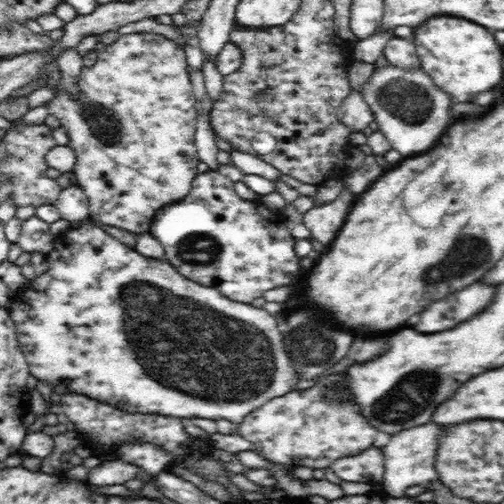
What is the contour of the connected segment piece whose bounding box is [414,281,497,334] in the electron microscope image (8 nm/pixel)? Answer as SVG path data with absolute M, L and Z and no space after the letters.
M479 281L469 284L464 290L456 292L454 296L448 296L446 300L438 300L430 304L426 312L418 316L418 322L414 324L414 328L426 334L454 328L456 322L460 324L468 320L470 316L481 313L492 302L496 286L496 284L484 284Z

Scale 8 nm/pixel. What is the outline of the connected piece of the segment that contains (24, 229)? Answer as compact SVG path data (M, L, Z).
M34 215L22 221L17 244L26 252L40 252L46 255L54 248L54 237L50 224Z

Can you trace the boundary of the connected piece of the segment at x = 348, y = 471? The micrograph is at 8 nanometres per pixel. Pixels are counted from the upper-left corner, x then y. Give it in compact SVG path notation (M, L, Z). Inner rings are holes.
M373 444L356 456L334 460L330 467L344 482L367 482L376 486L383 482L383 452Z

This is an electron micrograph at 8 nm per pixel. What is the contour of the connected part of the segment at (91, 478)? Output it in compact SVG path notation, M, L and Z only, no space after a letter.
M119 458L102 461L100 465L90 469L87 474L87 482L89 485L114 486L114 484L124 484L139 475L143 477L144 483L149 479L142 468Z

